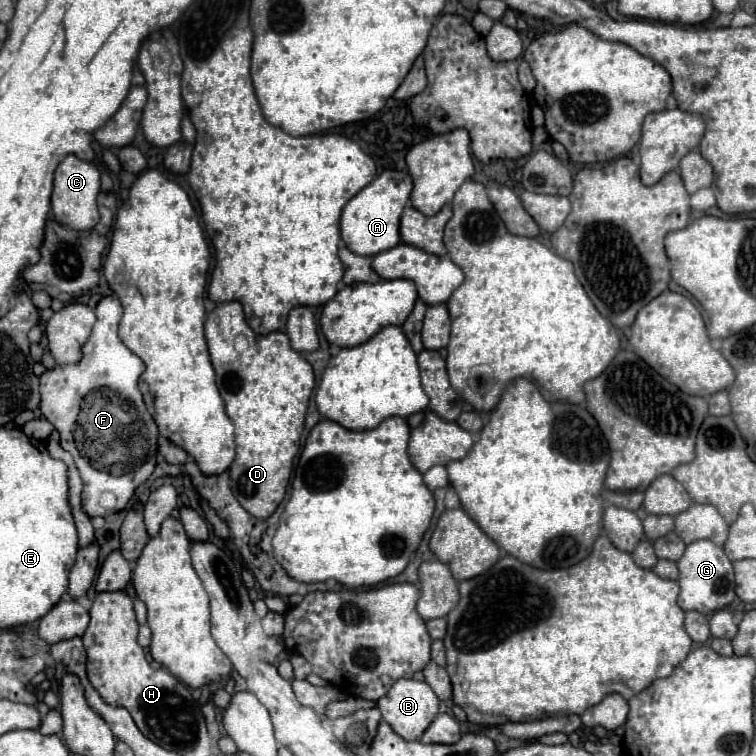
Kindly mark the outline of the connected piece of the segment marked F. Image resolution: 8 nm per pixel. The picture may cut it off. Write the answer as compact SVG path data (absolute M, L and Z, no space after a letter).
M106 296L96 306L96 324L88 342L82 348L82 360L76 364L54 366L40 376L40 410L42 416L52 422L60 432L60 446L72 454L74 464L82 476L82 508L88 516L104 516L108 510L100 506L100 496L104 492L118 494L120 510L126 508L134 490L154 472L158 458L158 428L150 412L146 410L142 392L138 390L138 376L144 370L144 364L134 356L118 338L118 324L122 320L122 306L116 296Z

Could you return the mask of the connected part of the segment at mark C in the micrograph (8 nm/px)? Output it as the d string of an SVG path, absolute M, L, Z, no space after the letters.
M74 154L66 156L54 172L54 190L52 190L52 214L54 214L54 218L72 230L92 230L100 220L98 208L96 208L98 192L100 192L98 168L92 162L80 160Z

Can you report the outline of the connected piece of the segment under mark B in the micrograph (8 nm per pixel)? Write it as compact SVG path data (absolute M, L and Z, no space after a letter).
M402 678L388 690L386 696L382 696L376 702L376 706L382 712L382 720L388 722L398 736L402 736L404 740L418 740L426 732L426 728L432 724L432 720L436 718L440 710L440 700L426 682Z

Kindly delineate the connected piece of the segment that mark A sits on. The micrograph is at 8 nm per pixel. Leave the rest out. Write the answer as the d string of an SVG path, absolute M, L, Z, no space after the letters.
M384 170L380 176L376 176L342 210L340 234L344 244L360 256L376 256L378 252L384 252L400 244L400 232L398 232L400 214L410 198L410 192L412 192L412 178L408 172Z

